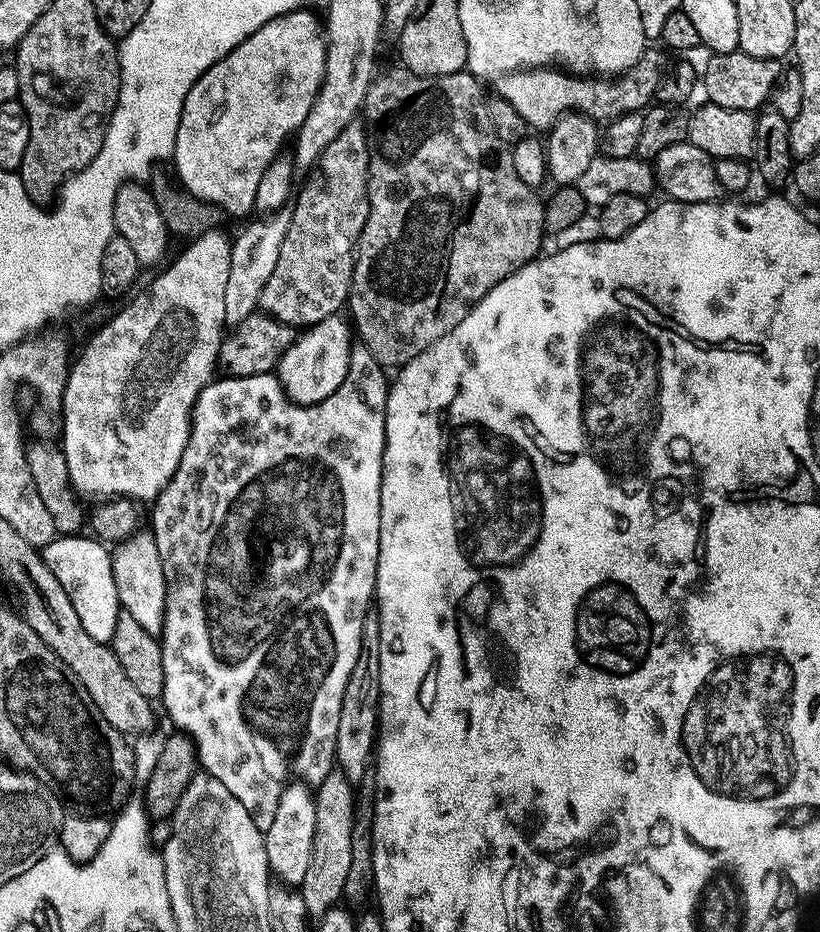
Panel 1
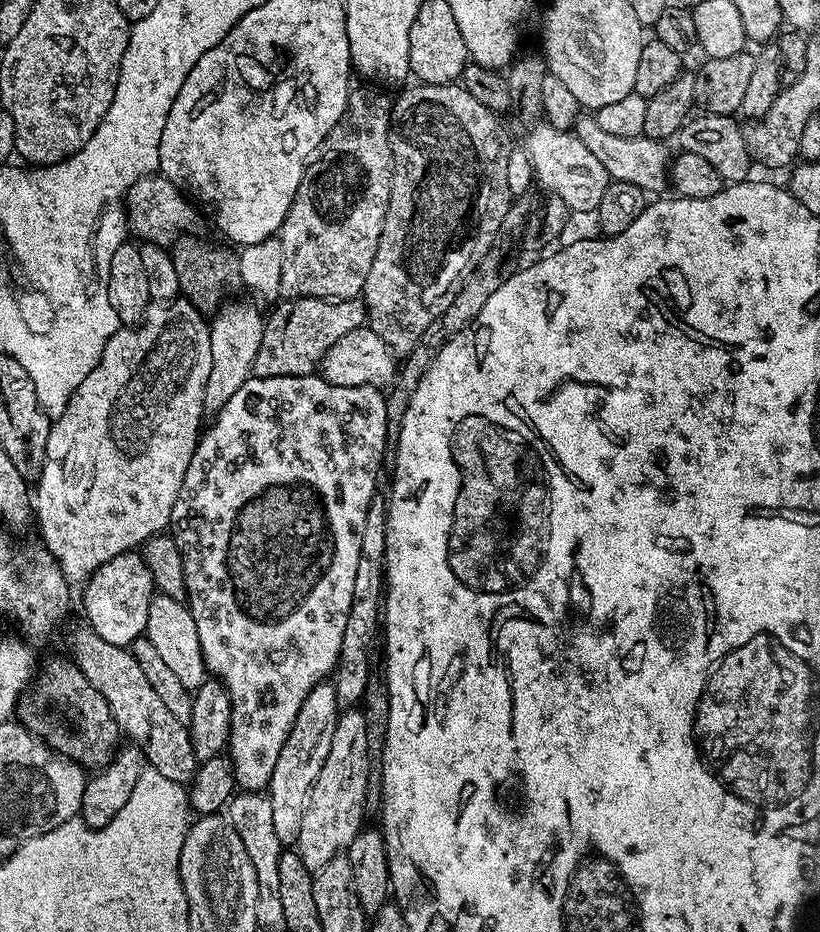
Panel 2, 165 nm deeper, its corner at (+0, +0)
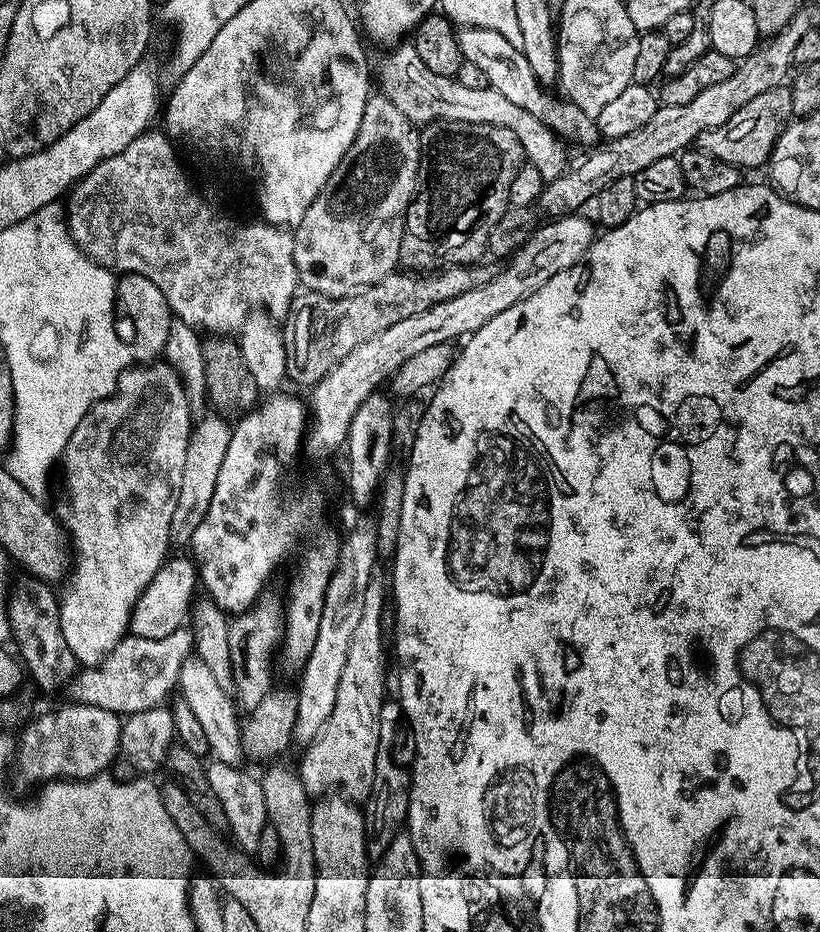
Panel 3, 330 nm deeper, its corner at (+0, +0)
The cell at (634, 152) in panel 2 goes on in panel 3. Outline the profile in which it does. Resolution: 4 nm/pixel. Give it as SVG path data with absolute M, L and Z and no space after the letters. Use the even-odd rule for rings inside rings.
M461 27L456 33L456 41L465 60L469 60L486 74L489 88L498 90L498 94L514 102L514 106L518 106L526 114L534 114L534 118L542 121L556 136L565 141L576 139L580 146L591 146L601 139L595 119L567 98L555 100L548 93L549 89L534 76L534 71L522 52L510 46L501 34L494 30Z

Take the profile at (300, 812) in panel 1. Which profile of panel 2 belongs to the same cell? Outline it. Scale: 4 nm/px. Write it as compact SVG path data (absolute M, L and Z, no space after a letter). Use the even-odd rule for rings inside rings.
M335 683L316 684L314 690L306 694L306 702L302 702L302 710L298 710L298 718L294 718L294 726L282 746L282 754L278 754L278 762L274 762L274 774L266 795L274 809L274 834L278 834L281 845L295 845L302 830L302 814L306 810L308 795L318 778L318 770L322 770L322 762L326 762L326 754L330 754L330 742L334 742L334 730L341 711L340 703L336 701Z

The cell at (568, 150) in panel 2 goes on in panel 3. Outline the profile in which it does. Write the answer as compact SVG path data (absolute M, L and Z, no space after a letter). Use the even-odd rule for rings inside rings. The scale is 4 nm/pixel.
M411 42L397 43L389 52L392 53L380 64L379 91L390 102L394 102L394 106L398 106L398 110L402 110L402 114L406 114L406 118L413 124L423 126L438 120L453 120L467 124L502 126L516 132L525 161L538 166L538 174L542 174L546 182L558 178L558 174L564 172L564 165L570 159L569 153L564 153L565 145L542 121L536 120L534 114L526 114L514 106L514 102L498 94L498 90L462 86L462 82L451 76L434 74L434 70L429 70L422 63L422 58L418 58L418 50Z

